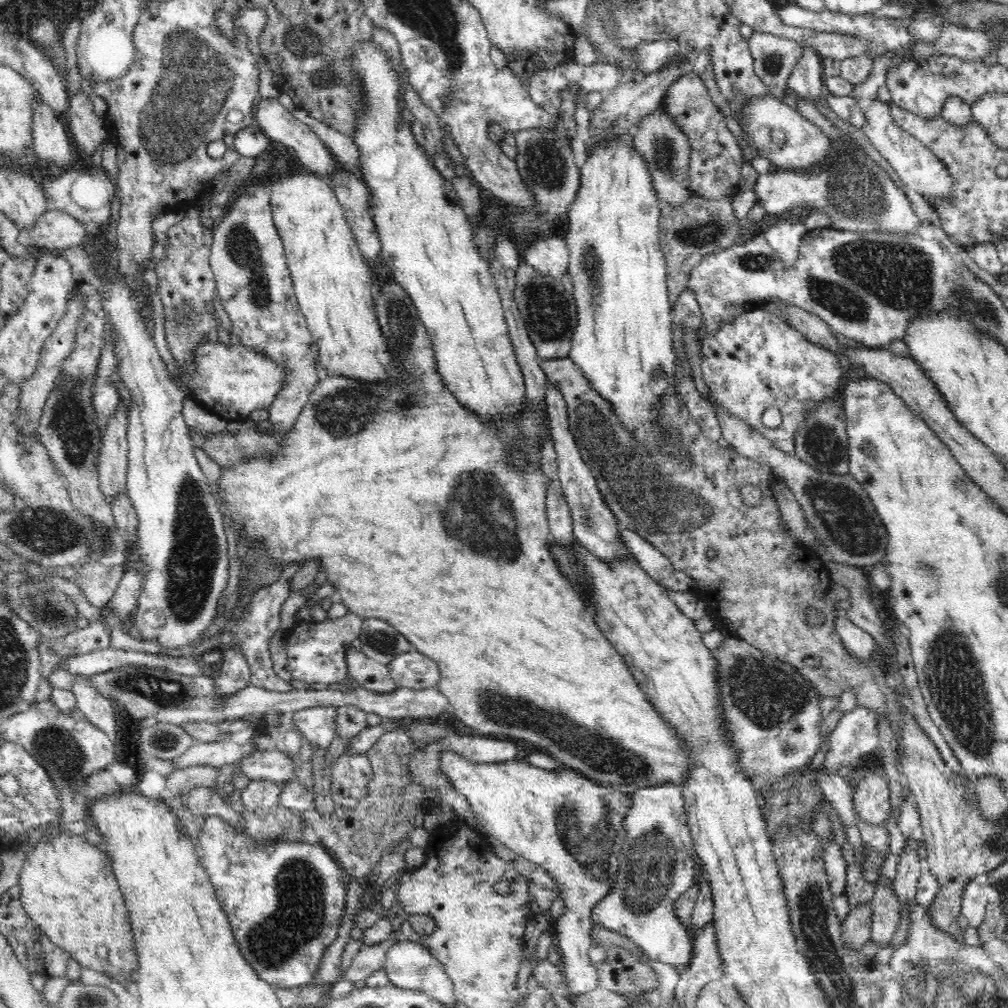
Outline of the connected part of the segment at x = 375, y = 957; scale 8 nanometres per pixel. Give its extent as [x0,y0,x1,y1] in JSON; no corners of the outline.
[341,929,403,983]

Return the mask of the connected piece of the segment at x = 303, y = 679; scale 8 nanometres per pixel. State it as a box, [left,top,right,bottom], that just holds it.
[287,612,363,684]

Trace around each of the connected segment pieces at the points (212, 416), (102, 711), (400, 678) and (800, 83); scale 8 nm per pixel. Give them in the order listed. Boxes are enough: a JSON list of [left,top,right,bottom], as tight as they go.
[[182,399,227,436],[71,676,116,740],[387,649,441,690],[787,45,823,101]]

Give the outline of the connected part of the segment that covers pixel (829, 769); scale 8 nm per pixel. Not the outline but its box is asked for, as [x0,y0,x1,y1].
[819,704,880,776]

